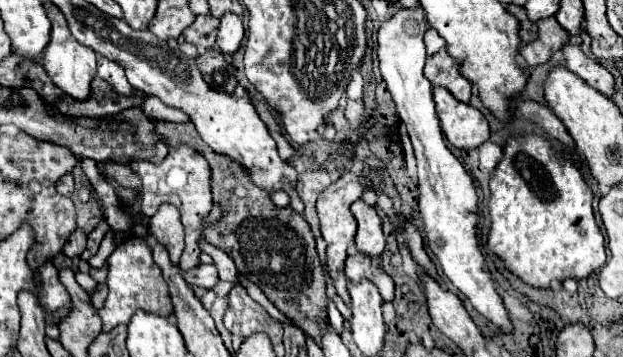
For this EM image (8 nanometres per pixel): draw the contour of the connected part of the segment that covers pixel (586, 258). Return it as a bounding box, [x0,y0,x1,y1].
[488,133,604,287]

